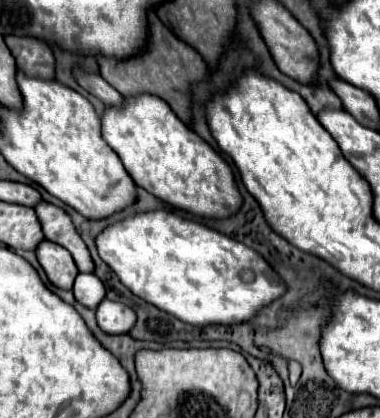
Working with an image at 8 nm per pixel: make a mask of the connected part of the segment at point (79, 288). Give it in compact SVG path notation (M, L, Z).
M78 274L74 288L72 288L76 300L88 308L98 308L98 304L104 300L106 290L104 284L96 278L96 274Z

